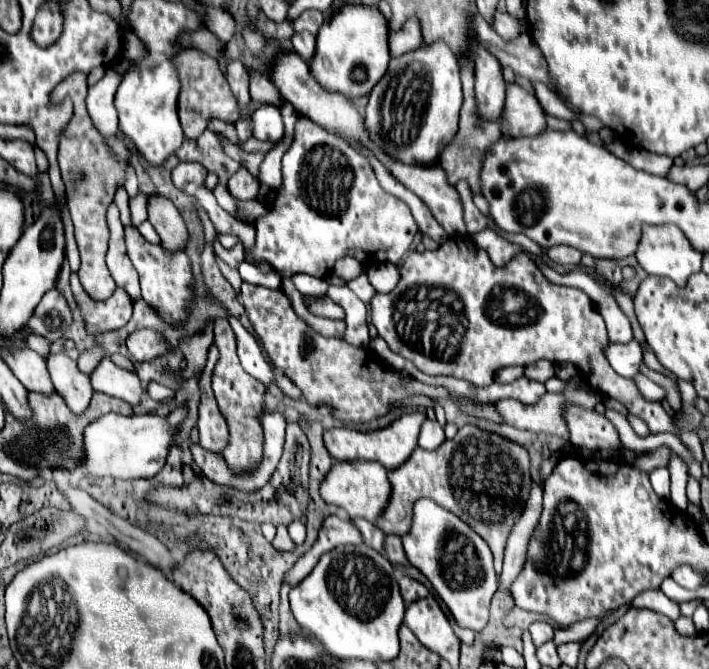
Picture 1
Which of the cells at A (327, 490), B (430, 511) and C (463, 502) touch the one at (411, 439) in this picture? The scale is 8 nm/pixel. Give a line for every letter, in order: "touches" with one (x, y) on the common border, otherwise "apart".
A: touches (366, 460)
B: apart
C: touches (404, 461)

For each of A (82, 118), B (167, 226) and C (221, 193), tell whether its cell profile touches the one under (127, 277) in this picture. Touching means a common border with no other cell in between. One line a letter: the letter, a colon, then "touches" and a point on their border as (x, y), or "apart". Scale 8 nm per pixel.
A: touches (108, 246)
B: apart
C: apart

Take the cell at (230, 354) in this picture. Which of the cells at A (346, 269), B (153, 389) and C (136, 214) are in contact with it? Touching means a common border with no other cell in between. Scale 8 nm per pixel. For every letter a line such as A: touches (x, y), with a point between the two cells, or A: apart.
A: apart
B: apart
C: apart

